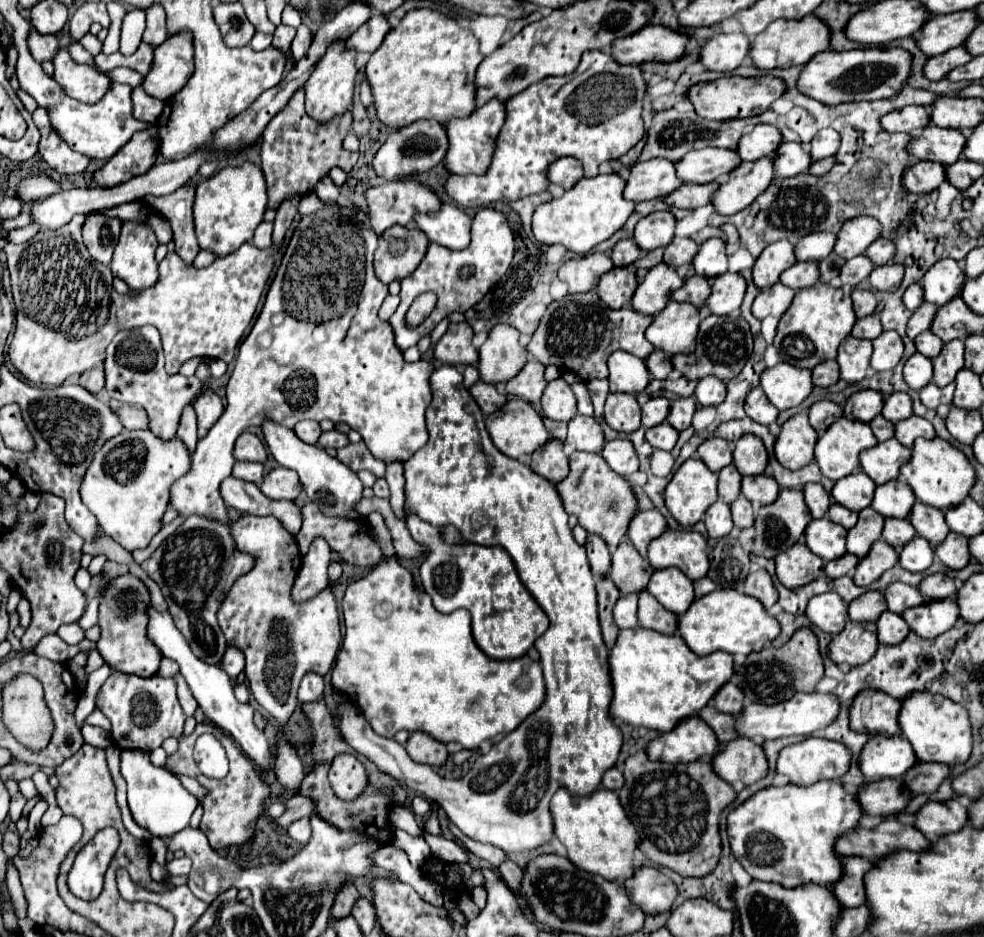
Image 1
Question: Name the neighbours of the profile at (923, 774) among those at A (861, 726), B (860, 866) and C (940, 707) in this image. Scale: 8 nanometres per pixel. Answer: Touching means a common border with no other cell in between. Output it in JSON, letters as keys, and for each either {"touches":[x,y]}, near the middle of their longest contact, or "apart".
{"A":"apart","B":"apart","C":{"touches":[937,762]}}

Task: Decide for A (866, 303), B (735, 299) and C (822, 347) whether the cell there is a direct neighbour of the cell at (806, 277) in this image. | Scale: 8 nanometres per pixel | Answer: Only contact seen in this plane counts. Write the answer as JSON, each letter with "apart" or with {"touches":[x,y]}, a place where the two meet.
{"A":"apart","B":"apart","C":{"touches":[808,287]}}

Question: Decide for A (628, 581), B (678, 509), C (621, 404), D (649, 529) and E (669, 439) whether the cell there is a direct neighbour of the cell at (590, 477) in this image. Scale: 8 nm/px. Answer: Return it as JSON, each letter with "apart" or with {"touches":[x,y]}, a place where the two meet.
{"A":{"touches":[619,544]},"B":"apart","C":"apart","D":{"touches":[629,524]},"E":"apart"}

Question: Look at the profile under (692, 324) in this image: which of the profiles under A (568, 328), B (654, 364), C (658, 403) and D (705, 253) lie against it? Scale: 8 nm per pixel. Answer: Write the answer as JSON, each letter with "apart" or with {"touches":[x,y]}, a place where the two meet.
{"A":{"touches":[647,338]},"B":{"touches":[663,352]},"C":"apart","D":"apart"}

